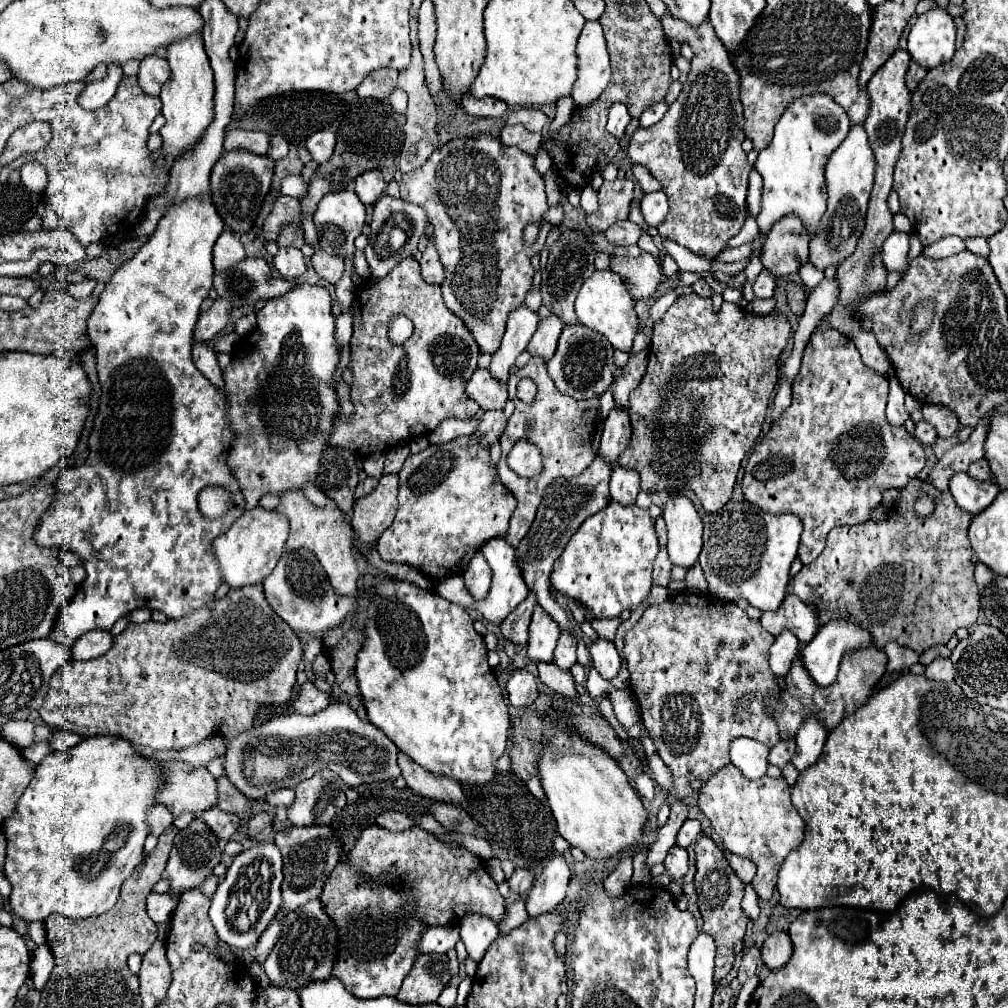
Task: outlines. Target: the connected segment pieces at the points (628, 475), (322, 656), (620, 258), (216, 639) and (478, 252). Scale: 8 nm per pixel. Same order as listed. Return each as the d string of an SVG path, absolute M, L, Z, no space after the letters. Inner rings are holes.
M614 467L610 479L610 497L620 505L634 505L636 495L640 491L640 475L634 469Z
M320 651L316 655L316 659L312 661L312 671L314 671L314 677L316 677L314 685L322 691L332 691L332 687L326 683L326 673L330 671L330 661L328 661L328 655L324 651Z
M638 245L616 247L612 253L610 269L624 279L630 295L636 301L650 297L660 281L658 261L650 253L638 249Z
M250 585L244 589L230 589L226 597L216 599L208 603L204 609L198 609L192 615L186 615L182 619L166 621L166 623L154 623L154 621L144 621L144 623L130 623L120 635L114 637L114 645L110 647L108 653L100 655L98 659L88 659L88 661L68 661L62 665L54 679L50 681L48 695L44 699L44 705L40 707L40 719L44 719L46 725L66 729L78 735L96 735L96 733L110 733L110 735L120 735L134 745L150 747L154 751L168 751L168 749L184 749L188 745L200 743L210 735L222 733L224 737L234 737L236 733L248 731L254 727L256 717L262 707L286 707L290 697L292 697L292 687L296 685L296 669L302 659L302 643L296 637L296 633L272 611L264 597L262 585Z
M490 133L452 139L446 145L438 147L420 169L402 175L400 197L424 207L430 223L434 225L436 249L440 253L442 265L446 267L446 279L442 283L446 307L464 321L482 353L496 353L506 329L508 313L522 305L526 293L532 289L534 267L530 263L530 257L542 251L552 229L550 223L542 221L548 203L544 193L544 179L534 169L534 157L522 149L502 145L500 137ZM532 223L540 225L540 233L536 243L526 245L522 243L522 233Z

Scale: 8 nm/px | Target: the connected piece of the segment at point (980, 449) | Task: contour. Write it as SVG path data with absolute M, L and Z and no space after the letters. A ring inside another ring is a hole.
M988 415L978 423L978 427L972 431L972 435L966 443L952 447L938 459L938 463L934 465L934 469L930 471L926 481L932 483L932 487L936 487L938 491L948 491L948 481L954 473L966 471L970 467L970 463L984 457L986 431L988 431Z

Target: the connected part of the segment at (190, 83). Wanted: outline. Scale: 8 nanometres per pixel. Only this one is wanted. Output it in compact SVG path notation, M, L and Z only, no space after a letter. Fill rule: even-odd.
M200 33L190 35L188 39L174 41L168 45L168 63L172 69L170 79L164 83L160 99L164 103L162 115L166 117L164 127L160 129L162 135L162 151L178 159L186 151L190 151L200 137L204 137L204 129L212 123L212 109L214 109L214 73L210 69L210 61L204 51L204 43Z

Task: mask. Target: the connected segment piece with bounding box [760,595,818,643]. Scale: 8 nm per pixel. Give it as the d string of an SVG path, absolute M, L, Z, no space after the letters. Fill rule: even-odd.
M786 595L780 609L772 613L764 613L760 617L766 631L770 631L774 637L782 629L790 629L800 643L810 643L810 639L816 635L816 609L804 601L800 601L796 595Z

